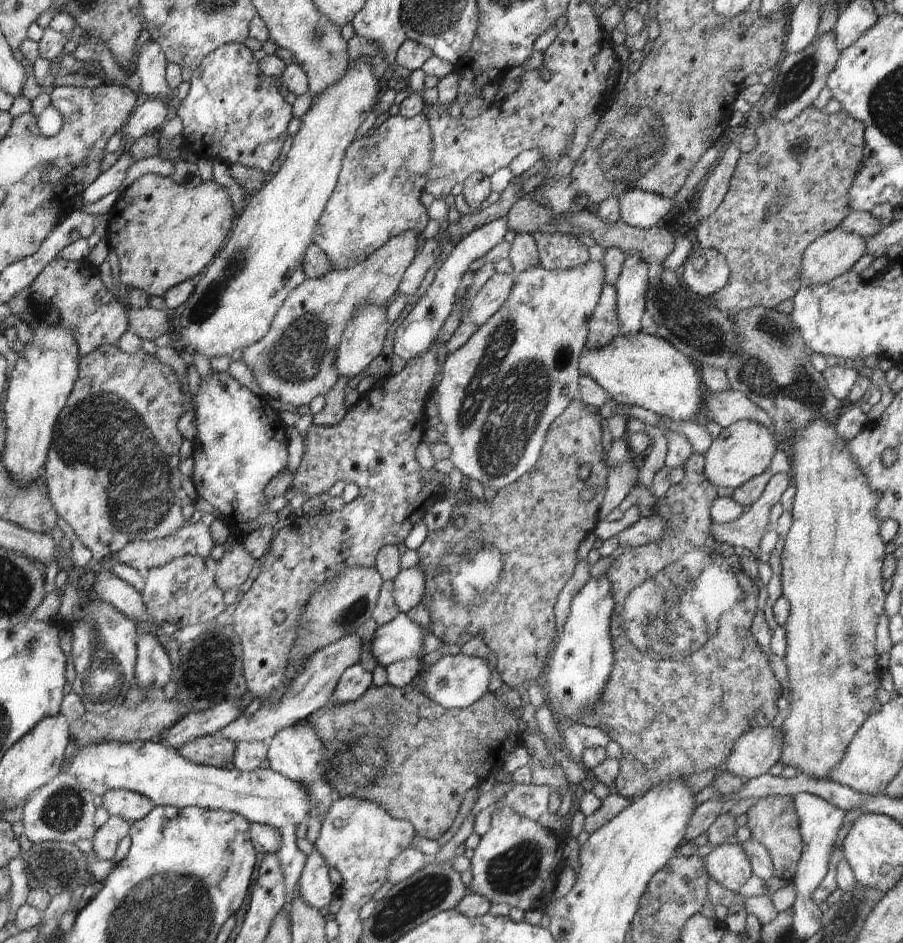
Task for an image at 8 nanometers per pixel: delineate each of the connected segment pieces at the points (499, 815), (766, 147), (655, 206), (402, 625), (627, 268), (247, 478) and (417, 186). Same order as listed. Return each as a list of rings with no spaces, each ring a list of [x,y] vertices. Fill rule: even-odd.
[[[504,806],[504,808],[495,808],[491,814],[491,827],[488,830],[482,838],[480,838],[480,842],[476,849],[474,849],[474,856],[471,858],[471,871],[472,871],[472,882],[470,886],[468,887],[468,892],[470,893],[476,893],[480,896],[483,896],[488,900],[488,902],[491,902],[491,904],[508,904],[511,906],[511,908],[517,908],[523,911],[536,909],[536,908],[542,908],[545,904],[548,904],[553,899],[555,884],[557,876],[560,873],[560,870],[562,869],[565,858],[562,856],[563,853],[563,840],[560,838],[560,836],[556,835],[553,831],[550,829],[542,826],[539,822],[534,822],[534,820],[530,820],[530,818],[526,818],[526,816],[520,816],[520,814],[516,814],[514,810],[510,810],[508,806]]]
[[[810,104],[790,122],[768,120],[760,116],[754,126],[756,148],[738,159],[722,202],[714,214],[710,214],[710,218],[694,226],[692,235],[700,248],[714,248],[726,258],[730,268],[728,284],[710,298],[716,302],[717,309],[730,317],[754,306],[774,309],[797,295],[802,283],[800,270],[804,251],[817,238],[839,227],[852,212],[848,206],[848,190],[863,157],[865,128],[842,110],[830,114]],[[764,154],[770,158],[770,164],[760,168],[758,160]]]
[[[640,188],[626,190],[619,200],[621,219],[628,226],[648,229],[656,227],[676,206],[674,198],[660,197]]]
[[[400,613],[396,618],[382,626],[378,626],[372,639],[370,640],[370,651],[376,663],[390,666],[393,662],[408,660],[408,658],[422,659],[425,630],[422,626],[412,621],[406,613]]]
[[[629,254],[623,262],[620,276],[616,281],[616,314],[622,324],[621,334],[623,336],[634,336],[642,330],[642,316],[646,312],[646,288],[648,288],[648,271],[651,267],[646,260],[642,260],[638,254]]]
[[[213,371],[207,378],[200,380],[201,386],[197,394],[191,395],[197,430],[195,438],[191,440],[194,460],[192,482],[198,496],[215,508],[214,512],[219,515],[219,519],[236,533],[235,538],[241,542],[249,532],[258,527],[252,525],[251,520],[268,511],[267,502],[270,500],[264,496],[268,482],[287,468],[286,424],[262,397],[241,385],[228,372]]]
[[[426,112],[412,118],[400,114],[386,115],[371,132],[352,141],[346,149],[338,182],[318,218],[313,240],[326,253],[334,271],[358,266],[364,260],[368,260],[375,250],[406,230],[418,230],[420,233],[426,231],[431,219],[428,209],[420,202],[420,196],[428,182],[430,166],[432,134]]]

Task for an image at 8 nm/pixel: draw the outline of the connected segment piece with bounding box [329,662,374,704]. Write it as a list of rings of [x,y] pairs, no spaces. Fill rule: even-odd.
[[[360,662],[344,670],[344,674],[338,679],[338,684],[331,694],[330,703],[346,704],[356,702],[358,698],[373,685],[372,671],[363,668]]]

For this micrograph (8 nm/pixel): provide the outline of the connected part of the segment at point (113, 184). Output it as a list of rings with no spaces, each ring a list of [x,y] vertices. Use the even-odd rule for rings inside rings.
[[[124,148],[122,156],[118,158],[118,161],[107,171],[100,174],[95,181],[92,181],[88,188],[82,191],[82,206],[96,203],[98,200],[114,192],[114,190],[118,190],[122,186],[124,178],[126,178],[128,168],[134,162],[135,160],[132,160],[128,149]]]

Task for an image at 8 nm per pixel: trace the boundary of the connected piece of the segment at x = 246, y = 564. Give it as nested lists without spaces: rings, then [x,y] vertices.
[[[241,543],[230,545],[223,557],[218,560],[216,586],[223,594],[234,588],[241,590],[241,587],[250,582],[255,562],[255,558],[246,552]]]

